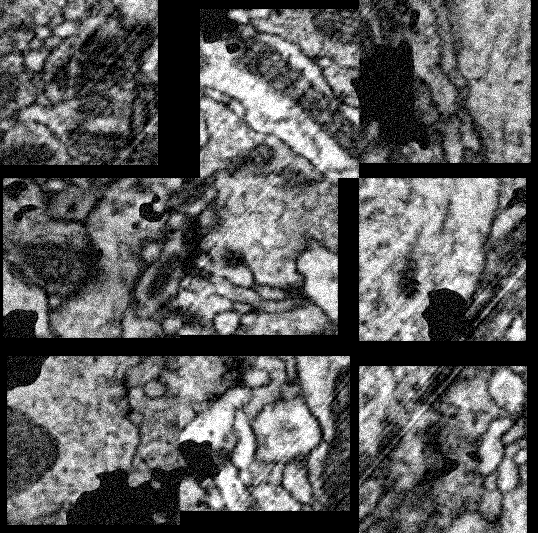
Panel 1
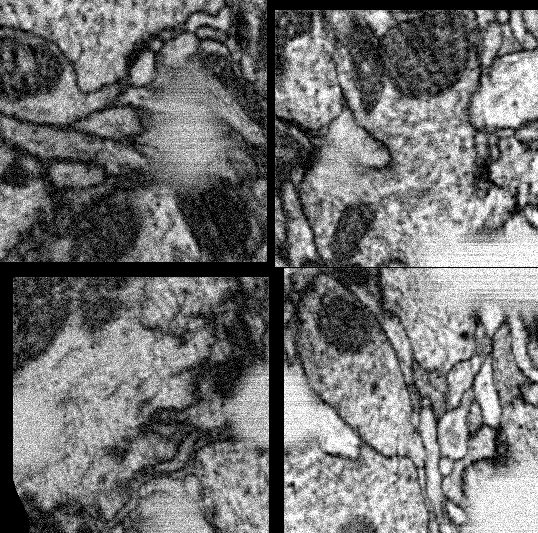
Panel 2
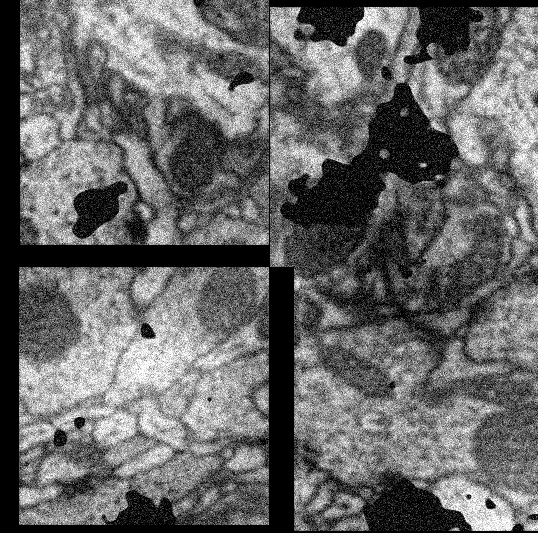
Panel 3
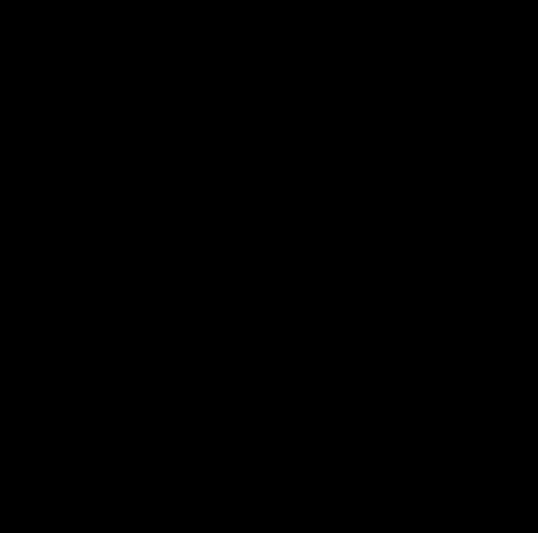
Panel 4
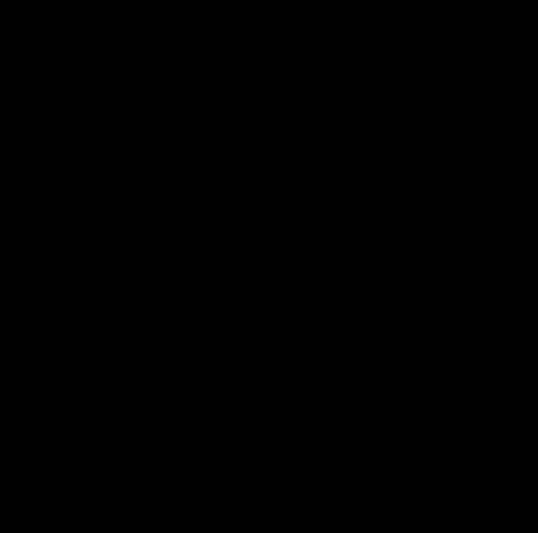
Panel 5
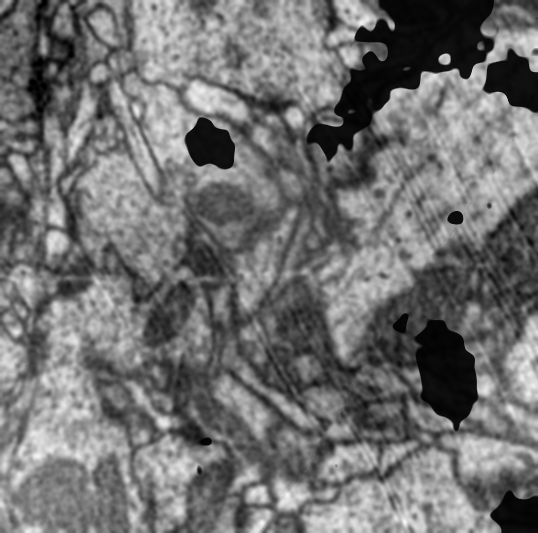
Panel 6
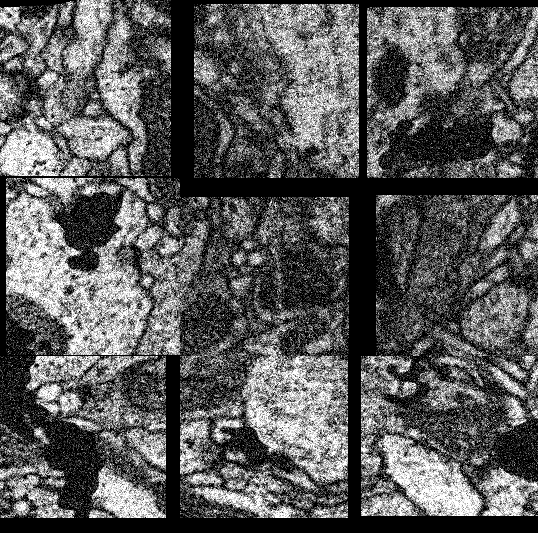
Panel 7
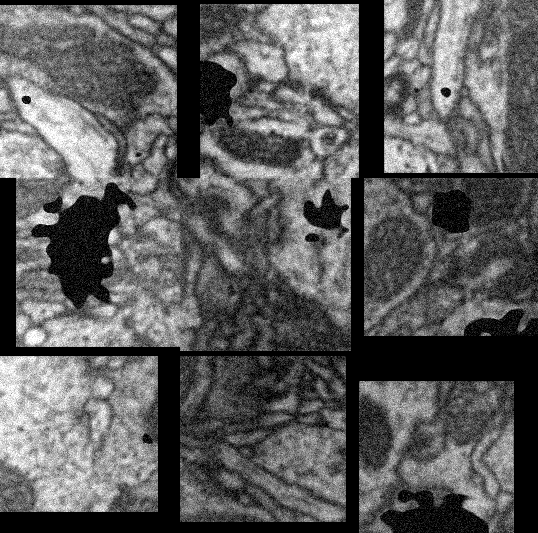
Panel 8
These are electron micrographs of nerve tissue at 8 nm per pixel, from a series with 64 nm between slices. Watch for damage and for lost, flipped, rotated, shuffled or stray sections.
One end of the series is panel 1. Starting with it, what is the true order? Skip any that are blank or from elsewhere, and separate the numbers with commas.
1, 7, 8, 3, 2, 6

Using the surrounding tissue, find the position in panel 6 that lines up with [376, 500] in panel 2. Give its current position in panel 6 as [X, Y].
[179, 45]

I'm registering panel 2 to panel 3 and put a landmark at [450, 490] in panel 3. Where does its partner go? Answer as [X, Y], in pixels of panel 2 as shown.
[480, 119]

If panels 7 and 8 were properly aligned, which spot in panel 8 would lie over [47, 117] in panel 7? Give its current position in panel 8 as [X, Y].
[420, 116]

